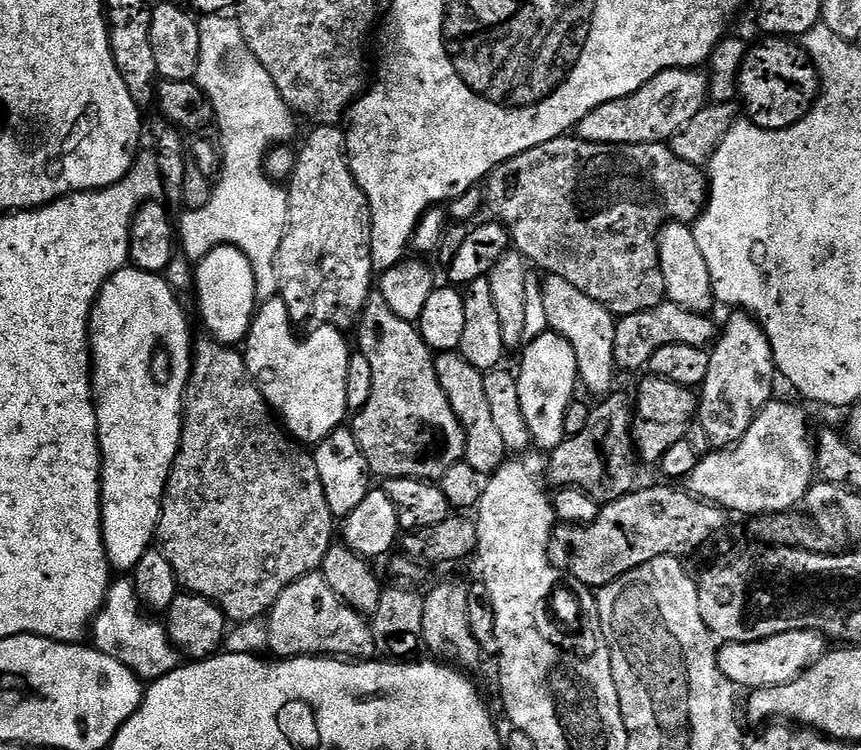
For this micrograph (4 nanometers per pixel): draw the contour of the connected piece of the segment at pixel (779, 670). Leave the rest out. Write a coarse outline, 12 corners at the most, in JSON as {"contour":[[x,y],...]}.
{"contour":[[819,632],[721,643],[737,689],[777,688],[826,654]]}

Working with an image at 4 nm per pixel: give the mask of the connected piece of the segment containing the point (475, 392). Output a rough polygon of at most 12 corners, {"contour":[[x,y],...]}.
{"contour":[[459,351],[436,356],[442,394],[466,426],[464,460],[491,477],[509,455],[484,373]]}

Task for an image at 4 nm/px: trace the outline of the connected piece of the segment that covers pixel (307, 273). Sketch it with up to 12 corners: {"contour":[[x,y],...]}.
{"contour":[[343,127],[296,152],[285,289],[348,330],[373,295],[372,211]]}

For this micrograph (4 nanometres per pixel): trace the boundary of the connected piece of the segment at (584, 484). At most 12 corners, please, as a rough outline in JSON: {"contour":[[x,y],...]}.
{"contour":[[630,396],[551,449],[548,480],[601,505],[637,487]]}

